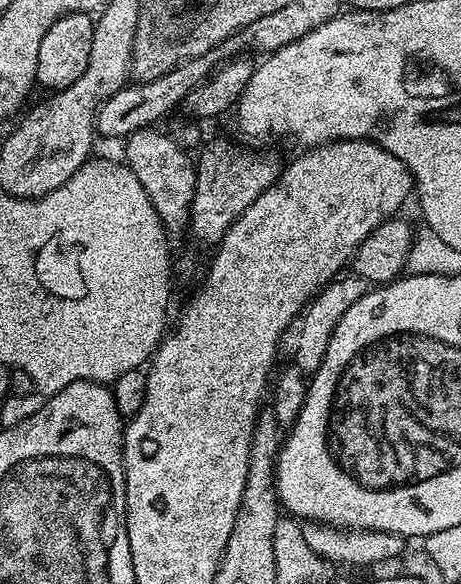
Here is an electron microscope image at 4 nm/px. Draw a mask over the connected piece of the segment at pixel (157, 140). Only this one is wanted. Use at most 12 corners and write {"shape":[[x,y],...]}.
{"shape":[[157,128],[124,139],[135,172],[170,235],[189,225],[194,159]]}

